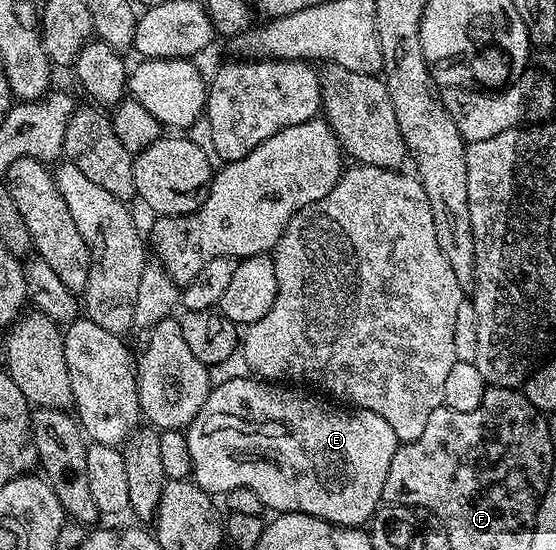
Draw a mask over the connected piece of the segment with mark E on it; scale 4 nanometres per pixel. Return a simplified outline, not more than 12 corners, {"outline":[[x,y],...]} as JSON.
{"outline":[[255,376],[186,427],[191,481],[363,527],[397,440]]}

